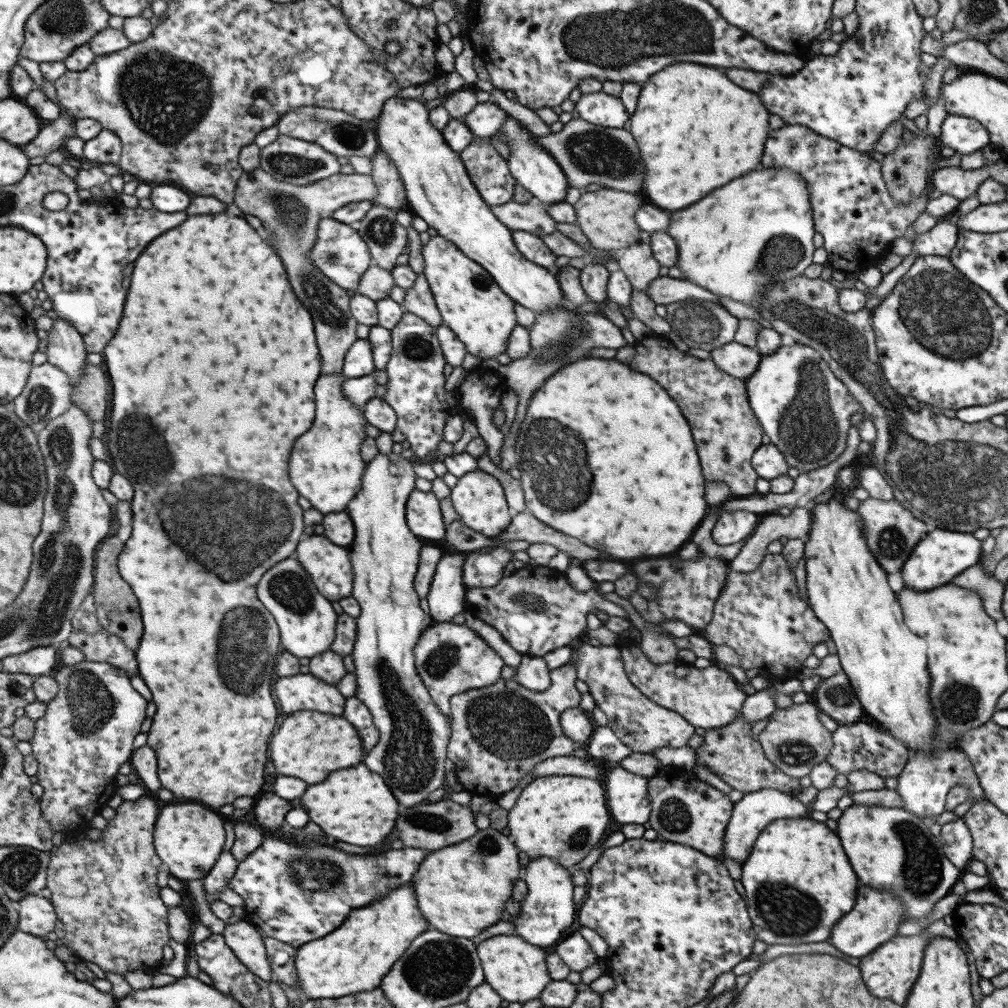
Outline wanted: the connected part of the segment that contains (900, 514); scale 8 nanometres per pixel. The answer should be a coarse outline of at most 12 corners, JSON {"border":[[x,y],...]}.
{"border":[[869,496],[856,511],[870,552],[900,572],[930,531],[897,498]]}

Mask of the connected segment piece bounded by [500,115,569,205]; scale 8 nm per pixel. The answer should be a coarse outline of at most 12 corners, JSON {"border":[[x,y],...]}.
{"border":[[510,115],[508,168],[543,205],[564,202],[569,182],[550,152]]}

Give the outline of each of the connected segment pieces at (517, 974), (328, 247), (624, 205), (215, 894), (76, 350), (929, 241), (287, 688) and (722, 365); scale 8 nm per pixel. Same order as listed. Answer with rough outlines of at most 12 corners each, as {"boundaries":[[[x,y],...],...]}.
{"boundaries":[[[520,936],[478,943],[485,982],[503,1000],[539,998],[546,952]],[[319,220],[307,257],[326,278],[356,291],[372,265],[363,237]],[[582,190],[573,205],[594,250],[640,241],[643,193]],[[224,851],[202,879],[209,903],[219,900],[238,863]],[[58,317],[47,361],[74,386],[87,362],[82,335]],[[945,219],[915,237],[919,256],[948,257],[958,240],[957,226]],[[310,673],[280,678],[284,716],[316,710],[340,716],[344,696]],[[732,341],[711,351],[714,364],[734,378],[756,372],[760,352]]]}

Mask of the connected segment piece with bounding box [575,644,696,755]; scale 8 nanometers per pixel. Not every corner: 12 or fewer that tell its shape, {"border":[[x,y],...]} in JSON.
{"border":[[584,644],[577,678],[632,752],[682,748],[680,714],[650,700],[616,646]]}

